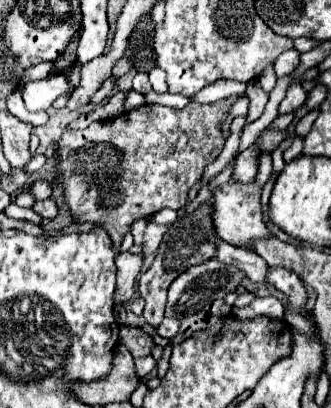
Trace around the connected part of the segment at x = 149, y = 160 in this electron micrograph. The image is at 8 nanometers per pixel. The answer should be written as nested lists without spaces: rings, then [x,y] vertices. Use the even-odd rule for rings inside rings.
[[[239,96],[225,98],[215,104],[191,102],[185,108],[167,108],[157,104],[143,104],[131,112],[123,112],[117,118],[93,122],[83,130],[65,130],[59,138],[59,148],[55,158],[61,170],[61,186],[65,200],[69,202],[71,214],[77,222],[99,222],[111,236],[115,252],[119,252],[123,236],[137,218],[151,216],[163,208],[173,208],[175,212],[185,208],[189,188],[203,176],[205,166],[211,164],[223,150],[221,124],[227,120],[229,108]]]

